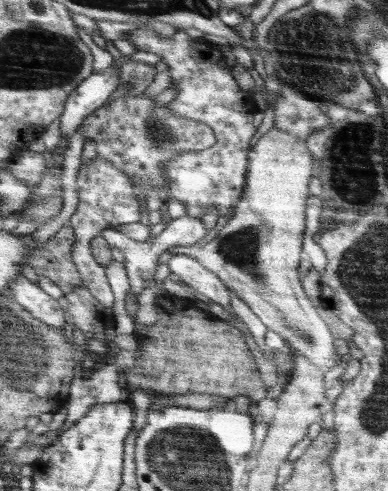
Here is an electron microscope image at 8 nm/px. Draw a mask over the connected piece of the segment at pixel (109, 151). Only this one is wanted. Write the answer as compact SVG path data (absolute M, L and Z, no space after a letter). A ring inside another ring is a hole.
M144 92L136 96L114 96L110 103L104 103L82 119L75 133L81 133L84 145L94 142L97 156L115 163L128 178L132 178L136 198L140 198L140 202L146 201L150 190L167 201L170 183L164 176L164 164L184 152L206 150L216 142L216 136L208 125L176 115L166 104L155 106L154 97L148 97Z

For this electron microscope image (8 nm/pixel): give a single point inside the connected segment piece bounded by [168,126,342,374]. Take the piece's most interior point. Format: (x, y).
(257, 253)

